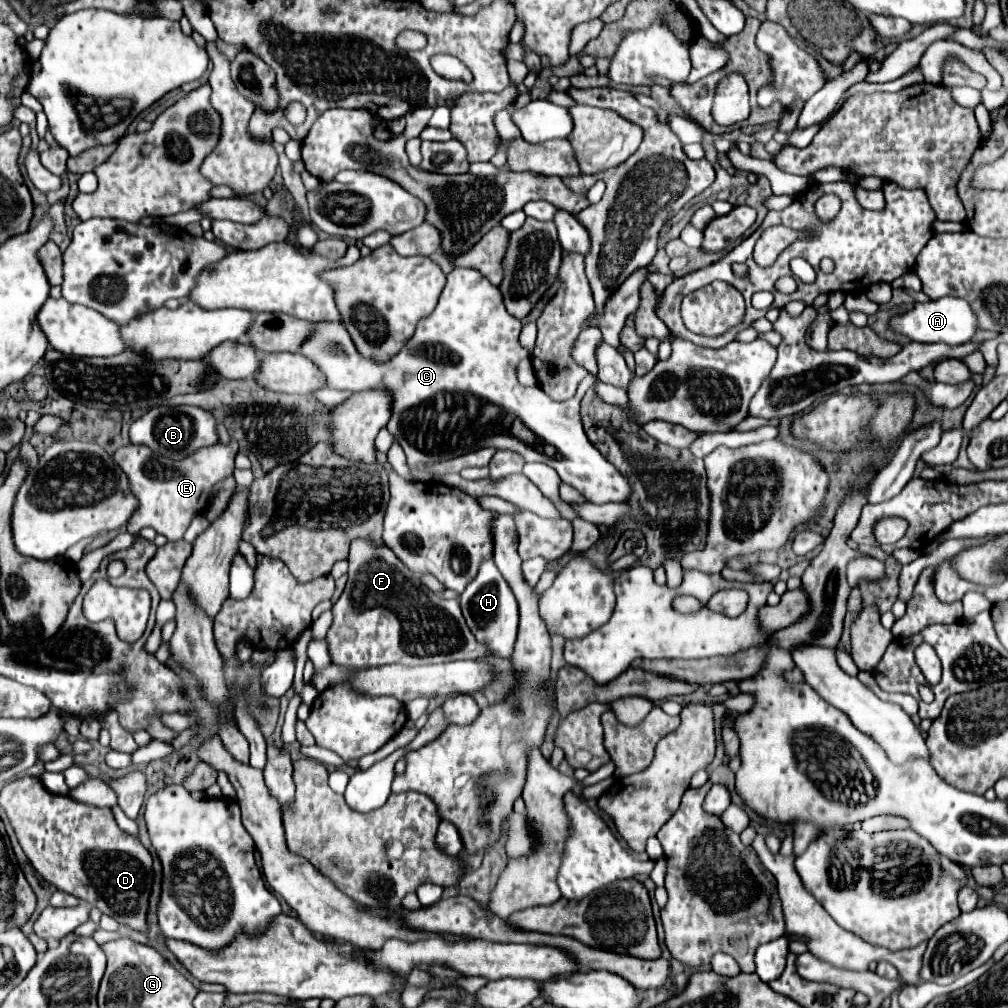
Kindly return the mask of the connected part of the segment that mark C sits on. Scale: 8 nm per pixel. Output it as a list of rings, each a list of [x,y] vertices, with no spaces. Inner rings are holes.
[[[454,269],[448,275],[448,283],[438,299],[436,309],[432,315],[424,317],[420,325],[416,325],[416,333],[406,341],[400,353],[384,363],[376,359],[366,359],[360,355],[356,345],[352,343],[348,331],[340,321],[330,323],[314,323],[316,333],[304,341],[300,353],[308,357],[318,369],[322,369],[326,377],[326,385],[338,391],[366,391],[366,389],[384,389],[392,397],[392,417],[388,421],[388,431],[396,437],[400,447],[404,449],[408,463],[438,463],[452,457],[460,457],[474,449],[494,447],[504,451],[514,451],[524,457],[524,461],[540,461],[556,469],[560,479],[574,489],[578,489],[588,501],[592,503],[610,503],[610,501],[626,501],[630,497],[630,483],[620,475],[598,449],[588,441],[582,421],[580,421],[580,399],[590,387],[594,386],[598,378],[589,374],[579,384],[576,395],[566,401],[550,399],[538,387],[524,387],[516,377],[516,365],[530,357],[530,351],[520,345],[520,329],[522,323],[516,321],[506,309],[504,299],[500,297],[500,289],[496,289],[488,279],[482,277],[476,269]],[[512,417],[518,417],[534,435],[538,437],[538,449],[524,445],[518,437],[508,433]]]

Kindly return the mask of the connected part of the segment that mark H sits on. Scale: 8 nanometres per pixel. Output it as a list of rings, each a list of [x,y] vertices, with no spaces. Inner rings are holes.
[[[486,561],[480,565],[480,573],[476,579],[466,587],[460,599],[462,615],[474,633],[476,641],[488,647],[490,655],[496,659],[508,659],[514,651],[516,641],[516,629],[518,629],[518,603],[514,599],[514,593],[502,573],[496,569],[494,561]]]

